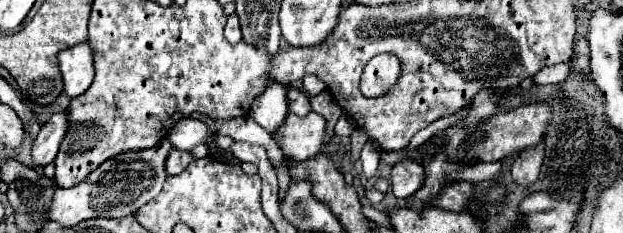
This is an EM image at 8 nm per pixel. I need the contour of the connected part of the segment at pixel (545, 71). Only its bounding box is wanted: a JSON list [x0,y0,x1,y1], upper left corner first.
[534,63,570,85]

